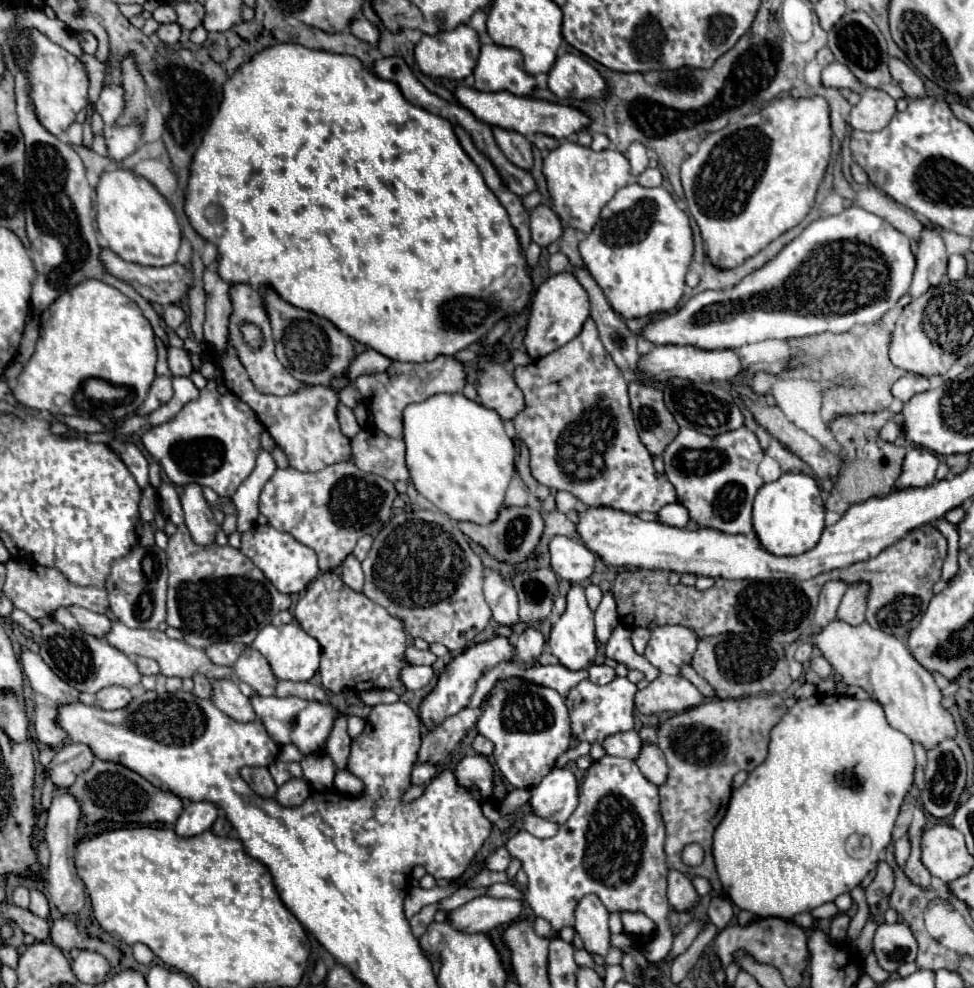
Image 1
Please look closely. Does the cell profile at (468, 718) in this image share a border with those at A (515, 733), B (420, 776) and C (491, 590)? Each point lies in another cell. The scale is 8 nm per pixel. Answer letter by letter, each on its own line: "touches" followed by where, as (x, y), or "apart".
A: touches (478, 717)
B: touches (428, 762)
C: apart

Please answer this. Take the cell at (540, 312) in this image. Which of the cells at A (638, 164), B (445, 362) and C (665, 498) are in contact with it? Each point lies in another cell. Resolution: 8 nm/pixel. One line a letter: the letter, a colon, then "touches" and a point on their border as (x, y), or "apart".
A: apart
B: apart
C: touches (563, 344)

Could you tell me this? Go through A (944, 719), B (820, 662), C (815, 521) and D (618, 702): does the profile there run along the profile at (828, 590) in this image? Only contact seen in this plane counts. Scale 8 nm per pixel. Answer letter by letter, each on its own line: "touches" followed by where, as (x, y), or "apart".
A: touches (823, 626)
B: apart
C: apart
D: apart

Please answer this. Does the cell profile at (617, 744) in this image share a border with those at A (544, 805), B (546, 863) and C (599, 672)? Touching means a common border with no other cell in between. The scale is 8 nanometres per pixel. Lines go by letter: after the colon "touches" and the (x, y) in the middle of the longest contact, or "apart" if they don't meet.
A: apart
B: touches (620, 756)
C: apart

